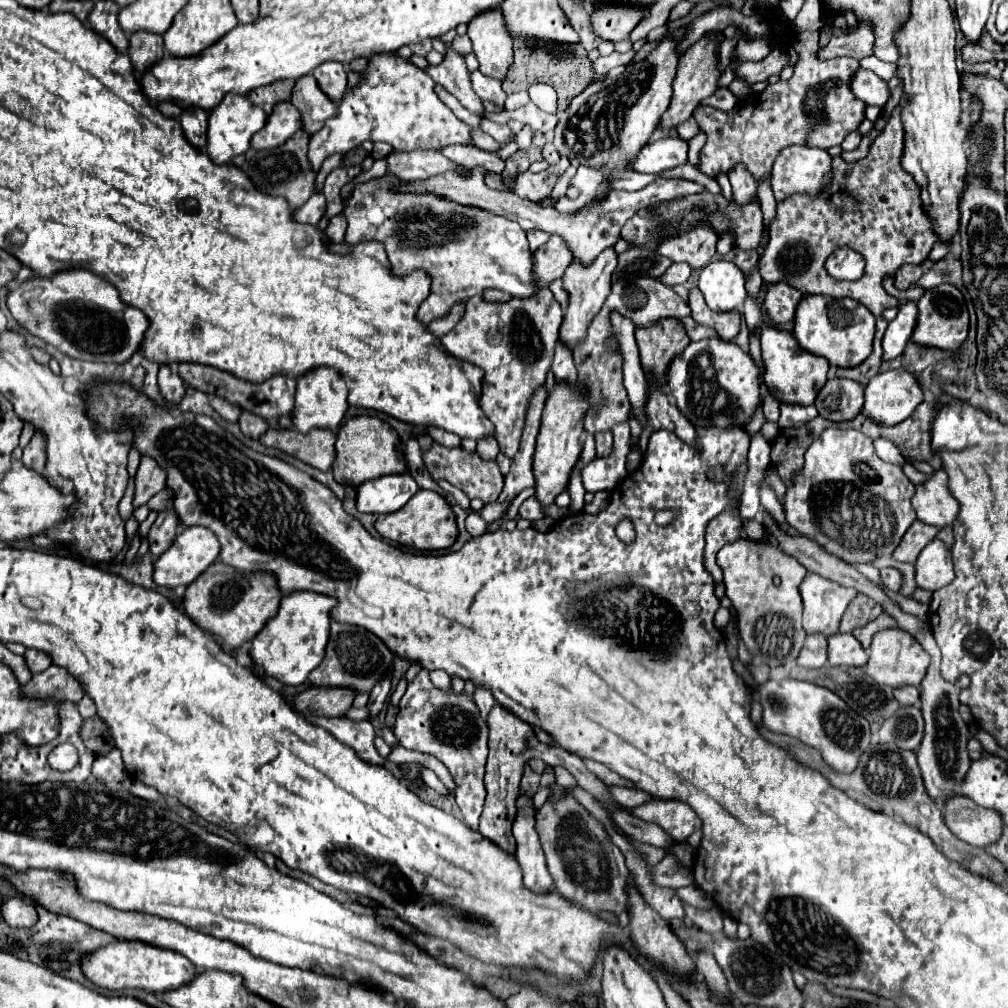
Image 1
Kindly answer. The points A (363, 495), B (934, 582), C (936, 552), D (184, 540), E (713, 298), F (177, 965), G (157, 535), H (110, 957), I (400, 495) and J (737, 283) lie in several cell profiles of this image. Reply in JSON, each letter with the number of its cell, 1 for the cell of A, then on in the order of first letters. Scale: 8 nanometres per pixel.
{"A":1,"B":2,"C":2,"D":3,"E":4,"F":5,"G":6,"H":5,"I":1,"J":4}

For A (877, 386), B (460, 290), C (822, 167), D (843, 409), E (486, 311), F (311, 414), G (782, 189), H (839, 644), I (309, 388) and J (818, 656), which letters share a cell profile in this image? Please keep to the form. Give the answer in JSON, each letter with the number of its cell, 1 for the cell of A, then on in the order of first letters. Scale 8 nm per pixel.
{"A":1,"B":2,"C":3,"D":4,"E":5,"F":6,"G":3,"H":7,"I":6,"J":8}

